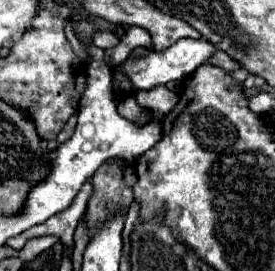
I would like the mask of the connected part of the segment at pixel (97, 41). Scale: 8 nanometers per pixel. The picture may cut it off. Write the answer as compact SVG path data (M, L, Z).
M98 30L92 34L92 44L102 48L102 50L108 50L108 48L114 48L118 44L118 36L108 32L108 30Z

